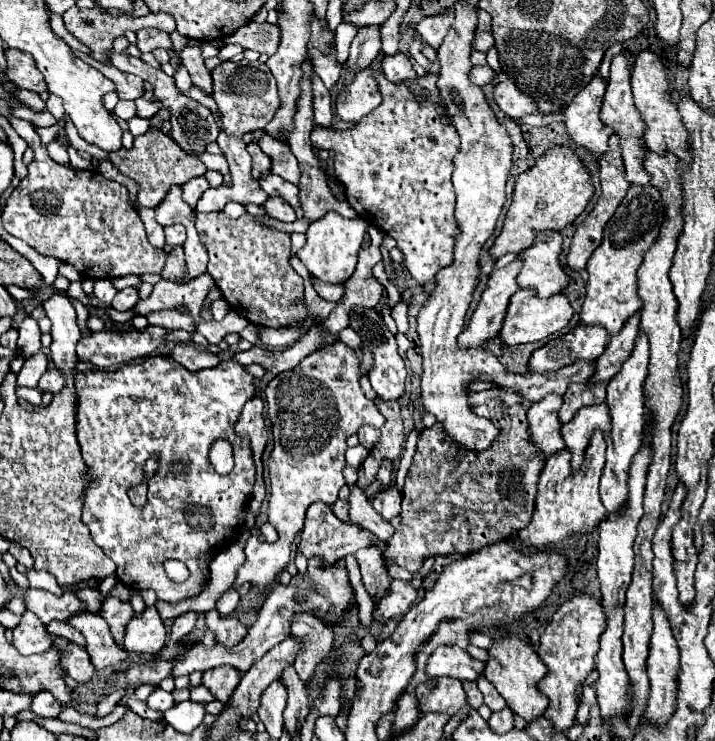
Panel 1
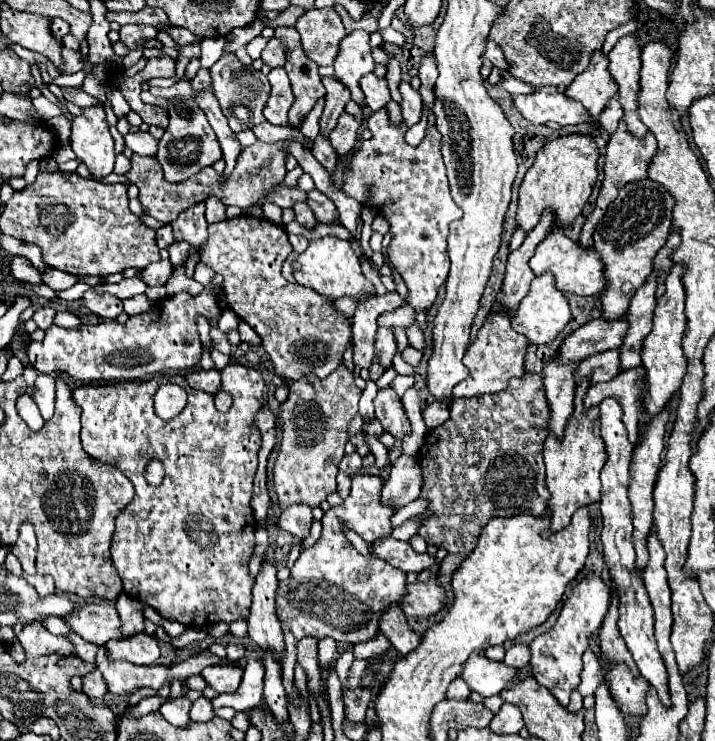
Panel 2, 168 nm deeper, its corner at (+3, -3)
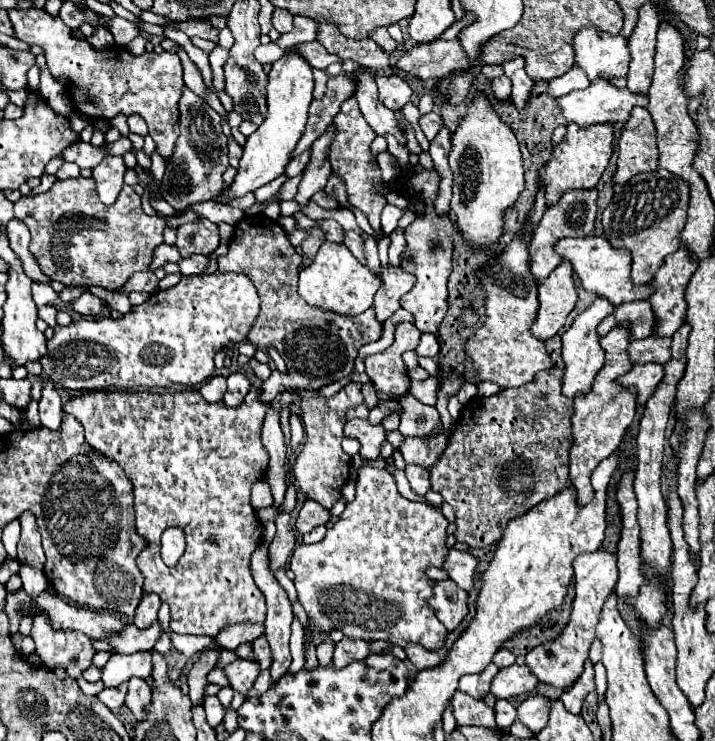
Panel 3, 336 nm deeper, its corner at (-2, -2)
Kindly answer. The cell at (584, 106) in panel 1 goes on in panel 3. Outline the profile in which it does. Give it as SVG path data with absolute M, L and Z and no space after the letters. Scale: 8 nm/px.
M585 28L575 34L573 50L577 66L587 72L589 80L599 76L607 80L625 76L631 64L627 40L621 38L621 34L607 34L603 30Z

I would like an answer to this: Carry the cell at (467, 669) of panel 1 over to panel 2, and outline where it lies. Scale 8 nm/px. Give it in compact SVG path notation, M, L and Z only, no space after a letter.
M470 655L470 659L462 665L462 679L470 685L472 691L482 697L498 695L504 687L512 683L516 675L514 667L508 667L498 661L490 661L484 655Z

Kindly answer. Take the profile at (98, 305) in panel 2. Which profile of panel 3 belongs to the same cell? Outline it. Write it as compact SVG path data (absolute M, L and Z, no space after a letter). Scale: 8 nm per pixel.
M83 292L79 298L71 300L71 308L81 316L101 316L101 312L105 310L101 298L97 298L89 292Z

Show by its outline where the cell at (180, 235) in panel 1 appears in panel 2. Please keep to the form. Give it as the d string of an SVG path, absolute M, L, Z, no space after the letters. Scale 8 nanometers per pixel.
M174 241L174 243L168 247L168 253L170 253L170 261L172 261L172 265L180 265L182 261L186 261L188 247L190 247L190 245L186 245L186 241Z

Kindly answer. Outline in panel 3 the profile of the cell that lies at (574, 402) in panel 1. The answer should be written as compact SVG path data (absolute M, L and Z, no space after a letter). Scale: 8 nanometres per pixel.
M643 364L643 366L633 366L631 372L627 372L625 376L619 378L619 382L623 386L635 386L637 388L637 402L645 404L649 400L649 396L653 394L653 390L657 388L657 384L663 380L665 376L665 368L663 364Z

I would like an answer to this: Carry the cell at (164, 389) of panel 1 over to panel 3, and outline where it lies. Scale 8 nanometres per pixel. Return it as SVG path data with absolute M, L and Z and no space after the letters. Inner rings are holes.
M251 388L251 392L245 396L243 404L237 408L227 408L221 404L209 404L203 402L203 396L197 390L189 390L189 392L181 392L181 394L167 394L167 392L83 392L81 396L71 398L63 410L71 416L75 416L83 428L85 428L85 440L89 442L89 446L93 450L97 450L99 454L115 460L127 474L127 478L133 484L133 494L135 494L135 514L137 514L137 532L141 538L147 540L147 546L143 548L143 552L137 556L137 566L139 570L145 574L145 592L155 592L159 594L159 598L163 602L169 604L171 608L171 622L169 628L171 632L177 634L203 634L203 636L211 636L215 638L225 626L231 624L243 624L243 622L263 622L265 618L265 602L263 602L263 592L255 586L255 580L251 576L249 570L249 558L255 552L255 548L263 542L263 526L257 520L251 504L249 504L249 494L251 494L251 486L255 480L261 480L267 472L267 450L263 450L261 438L259 438L259 430L265 418L269 404L263 404L259 400L259 390ZM169 526L177 526L185 532L187 536L187 548L185 554L181 556L181 560L177 562L175 568L169 568L163 564L161 554L159 554L159 538L163 534L163 530L167 530Z

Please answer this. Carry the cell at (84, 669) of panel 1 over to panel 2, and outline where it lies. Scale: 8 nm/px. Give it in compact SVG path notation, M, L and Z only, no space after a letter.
M92 669L90 673L82 675L82 691L88 697L104 697L104 693L108 689L106 689L106 683L104 683L104 679L102 679L98 669Z

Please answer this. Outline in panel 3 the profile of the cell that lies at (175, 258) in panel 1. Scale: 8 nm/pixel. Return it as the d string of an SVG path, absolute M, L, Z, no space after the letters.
M147 270L147 272L139 272L139 274L131 274L131 278L123 284L123 288L119 292L123 294L131 294L131 292L155 292L159 284L159 278Z

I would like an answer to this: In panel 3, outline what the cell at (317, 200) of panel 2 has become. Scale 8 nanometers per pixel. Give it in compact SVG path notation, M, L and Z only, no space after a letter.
M345 232L345 246L351 250L351 254L361 262L361 264L367 264L365 262L365 252L363 252L363 238L355 232Z

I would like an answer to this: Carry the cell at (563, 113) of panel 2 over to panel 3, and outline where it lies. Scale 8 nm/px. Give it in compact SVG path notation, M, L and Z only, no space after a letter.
M597 78L591 82L589 88L585 90L575 90L567 96L557 98L557 104L563 110L563 116L569 122L575 122L579 126L591 126L597 122L627 122L627 118L631 116L631 110L635 106L643 106L647 108L649 98L645 94L631 94L627 88L615 88L609 80Z

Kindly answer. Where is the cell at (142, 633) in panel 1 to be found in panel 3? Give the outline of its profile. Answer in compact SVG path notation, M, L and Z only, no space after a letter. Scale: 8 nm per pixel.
M135 652L135 654L111 654L111 660L103 666L103 686L115 688L131 678L149 678L151 674L151 652Z

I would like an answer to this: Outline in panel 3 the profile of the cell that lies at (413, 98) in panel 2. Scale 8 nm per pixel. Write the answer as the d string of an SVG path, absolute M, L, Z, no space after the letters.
M431 112L431 114L427 114L427 116L421 116L419 124L421 124L421 128L423 128L427 140L433 140L435 134L439 134L439 130L443 128L443 118L441 118L439 114Z

